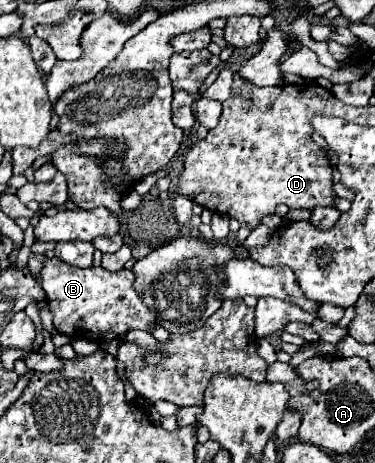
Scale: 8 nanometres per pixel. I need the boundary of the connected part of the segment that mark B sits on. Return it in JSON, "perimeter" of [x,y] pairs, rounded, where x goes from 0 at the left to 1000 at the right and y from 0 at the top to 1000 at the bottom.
{"perimeter":[[[139,555],[123,559],[101,611],[123,629],[123,650],[144,680],[144,706],[187,732],[277,741],[315,732],[352,711],[405,715],[416,706],[405,672],[379,654],[368,629],[357,624],[357,590],[347,581],[320,581],[309,590],[293,590],[277,577],[213,581]]]}

